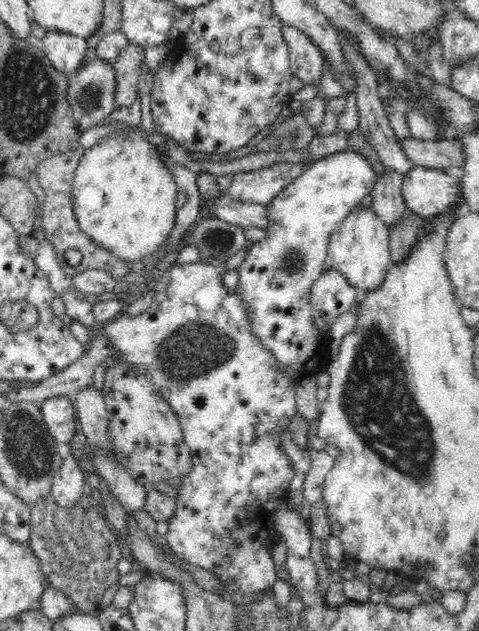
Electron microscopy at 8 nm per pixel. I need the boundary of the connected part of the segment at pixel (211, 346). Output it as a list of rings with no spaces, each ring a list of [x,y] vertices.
[[[188,263],[175,265],[163,269],[158,278],[149,285],[154,290],[154,301],[151,306],[137,316],[119,317],[102,329],[100,334],[108,338],[108,342],[114,348],[114,356],[111,360],[122,360],[130,368],[150,376],[160,392],[160,396],[171,406],[171,409],[179,417],[183,431],[183,438],[190,450],[192,469],[188,475],[184,475],[178,492],[174,515],[169,519],[168,532],[165,534],[169,549],[184,561],[193,566],[200,566],[212,573],[216,573],[226,591],[242,591],[244,593],[258,593],[265,589],[272,589],[276,581],[276,564],[273,562],[270,546],[274,538],[280,537],[275,530],[275,511],[280,502],[285,502],[285,494],[290,480],[295,475],[293,463],[287,453],[281,448],[281,435],[288,430],[293,417],[298,413],[296,404],[295,385],[299,381],[295,375],[287,375],[285,369],[281,369],[274,356],[266,351],[259,339],[251,332],[251,323],[245,308],[245,303],[238,294],[230,294],[221,280],[222,274],[212,264]]]

